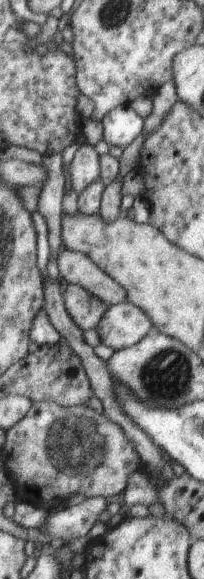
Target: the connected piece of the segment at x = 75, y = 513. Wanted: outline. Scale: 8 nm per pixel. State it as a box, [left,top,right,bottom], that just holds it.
[40,497,106,539]

